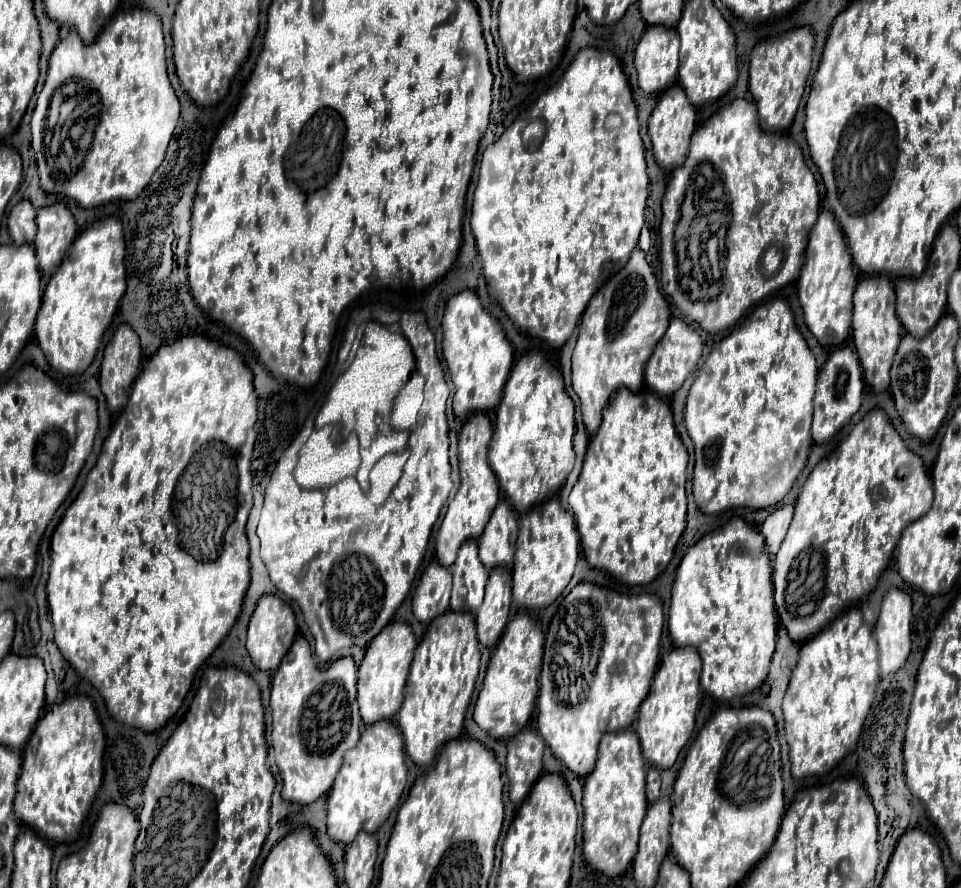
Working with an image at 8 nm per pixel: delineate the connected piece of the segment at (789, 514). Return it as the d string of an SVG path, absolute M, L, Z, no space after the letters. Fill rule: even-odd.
M785 504L785 506L777 508L773 514L769 514L767 520L761 524L759 532L765 538L765 546L767 546L767 552L771 558L777 554L787 530L789 530L791 518L793 518L793 504Z

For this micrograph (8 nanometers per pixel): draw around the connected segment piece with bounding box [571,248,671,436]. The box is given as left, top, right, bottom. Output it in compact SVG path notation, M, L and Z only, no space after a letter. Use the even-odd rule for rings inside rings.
M637 248L627 266L605 282L605 286L591 298L581 318L579 338L573 352L571 382L581 400L581 416L589 436L597 432L601 424L601 410L617 388L633 392L643 390L645 362L655 344L667 332L669 320L669 304L659 290L657 278L647 264L643 250Z

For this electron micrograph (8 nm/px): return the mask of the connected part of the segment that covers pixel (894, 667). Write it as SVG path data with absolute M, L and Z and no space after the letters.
M891 588L883 598L879 620L873 630L879 644L881 676L889 676L905 666L911 654L911 618L913 602L909 594L899 588Z

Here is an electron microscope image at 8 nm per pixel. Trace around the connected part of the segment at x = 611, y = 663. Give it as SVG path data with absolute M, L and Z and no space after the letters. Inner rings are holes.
M581 582L577 584L569 596L559 606L561 610L551 622L549 642L543 658L543 672L541 672L541 688L539 688L539 716L537 716L537 728L541 736L545 738L551 752L577 776L585 778L593 772L597 762L597 748L599 740L605 732L615 732L621 728L629 728L635 720L635 714L645 700L645 694L649 692L651 678L659 664L659 642L661 642L661 630L663 630L663 606L657 596L641 594L641 596L625 596L619 592L611 592L605 588L599 588L595 584ZM583 604L589 604L591 610L597 616L599 634L593 634L593 646L597 648L597 666L595 672L591 672L591 682L587 684L583 696L577 696L571 700L571 696L563 696L557 690L555 678L553 678L553 638L557 624L563 618L565 608L581 608ZM637 644L637 654L631 656L631 646ZM623 662L625 670L617 672L615 664Z

